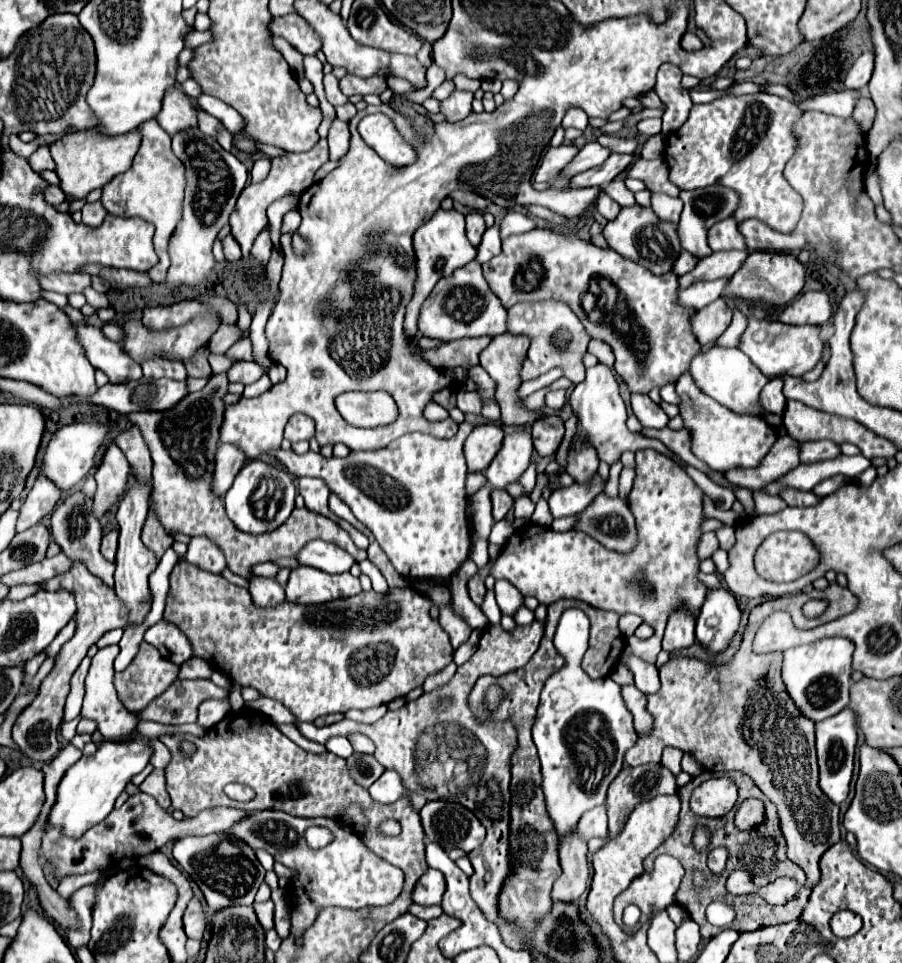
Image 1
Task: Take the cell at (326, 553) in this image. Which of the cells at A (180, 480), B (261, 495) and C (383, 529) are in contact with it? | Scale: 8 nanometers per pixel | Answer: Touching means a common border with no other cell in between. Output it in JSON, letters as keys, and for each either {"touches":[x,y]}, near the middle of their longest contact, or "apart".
{"A":{"touches":[332,543]},"B":"apart","C":"apart"}

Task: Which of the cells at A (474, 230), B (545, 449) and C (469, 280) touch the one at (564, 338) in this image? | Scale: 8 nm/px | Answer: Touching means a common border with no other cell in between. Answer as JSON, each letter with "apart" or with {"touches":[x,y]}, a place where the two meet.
{"A":"apart","B":"apart","C":{"touches":[507,320]}}

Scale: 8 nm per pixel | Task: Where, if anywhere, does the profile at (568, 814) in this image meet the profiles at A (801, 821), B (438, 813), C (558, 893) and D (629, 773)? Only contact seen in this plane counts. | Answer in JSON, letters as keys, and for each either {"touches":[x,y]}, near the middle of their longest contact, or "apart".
{"A":{"touches":[628,748]},"B":"apart","C":{"touches":[568,833]},"D":{"touches":[611,781]}}

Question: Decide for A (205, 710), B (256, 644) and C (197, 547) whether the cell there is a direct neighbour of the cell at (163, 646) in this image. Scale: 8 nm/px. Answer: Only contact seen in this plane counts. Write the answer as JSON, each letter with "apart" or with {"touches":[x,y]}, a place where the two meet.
{"A":"apart","B":{"touches":[183,632]},"C":"apart"}

